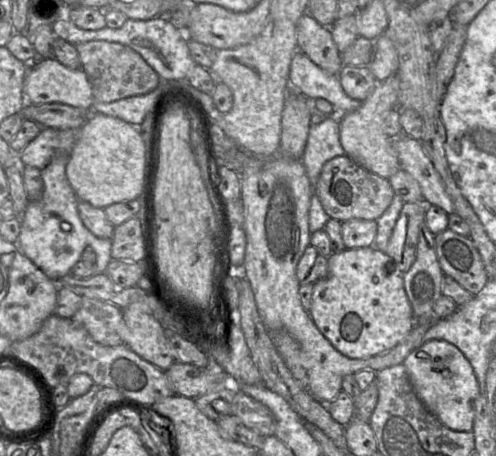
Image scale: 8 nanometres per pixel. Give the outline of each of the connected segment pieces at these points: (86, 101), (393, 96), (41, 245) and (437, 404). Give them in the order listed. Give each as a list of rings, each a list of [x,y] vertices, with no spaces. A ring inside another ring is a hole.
[[[55,57],[28,64],[24,94],[28,103],[61,103],[86,110],[91,110],[94,101],[92,86],[84,70],[66,67]]]
[[[395,75],[378,82],[372,94],[362,102],[361,106],[344,114],[340,120],[340,143],[345,154],[366,170],[386,179],[401,169],[393,147],[393,139],[383,131],[384,114],[397,109],[398,91],[399,80]]]
[[[57,156],[41,170],[43,194],[40,200],[28,202],[20,218],[20,235],[17,242],[21,252],[54,282],[70,274],[72,267],[81,260],[81,254],[87,246],[92,247],[95,252],[96,272],[104,273],[112,260],[112,238],[96,237],[85,227],[78,215],[79,199],[66,176],[69,158]]]
[[[428,340],[411,351],[403,364],[417,396],[433,415],[451,430],[472,431],[474,401],[480,386],[472,365],[455,345],[446,340]]]

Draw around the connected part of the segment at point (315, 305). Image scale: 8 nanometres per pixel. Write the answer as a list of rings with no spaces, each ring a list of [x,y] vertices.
[[[375,246],[347,248],[328,256],[327,274],[313,284],[309,314],[325,338],[343,355],[351,359],[366,359],[395,347],[416,324],[404,288],[403,273],[388,270],[390,257]]]

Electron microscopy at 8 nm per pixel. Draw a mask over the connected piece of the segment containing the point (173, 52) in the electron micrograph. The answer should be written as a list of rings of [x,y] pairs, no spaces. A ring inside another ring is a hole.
[[[157,16],[147,20],[128,18],[121,28],[111,29],[106,26],[99,30],[81,29],[66,17],[62,17],[53,23],[52,29],[56,37],[73,45],[93,40],[105,40],[128,46],[139,53],[165,82],[187,82],[190,70],[197,64],[189,54],[189,39],[184,30],[177,28],[166,16]]]

